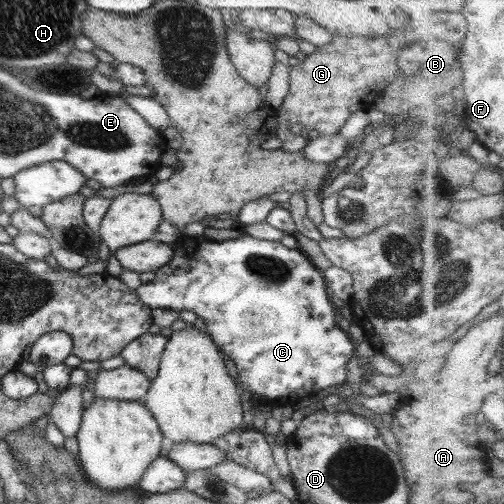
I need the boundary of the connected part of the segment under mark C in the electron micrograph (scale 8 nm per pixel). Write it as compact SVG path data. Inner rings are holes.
M244 234L224 241L209 240L192 254L176 254L176 248L173 250L174 268L170 264L161 266L155 272L155 279L151 283L142 283L135 292L141 302L151 309L194 311L229 363L241 392L256 393L271 401L273 406L291 409L300 400L318 391L347 385L346 364L350 363L357 346L345 331L338 328L338 309L332 303L324 275L299 248L289 249L280 241ZM208 282L209 299L204 298Z

